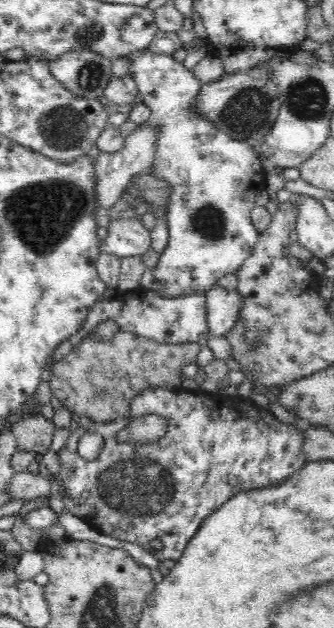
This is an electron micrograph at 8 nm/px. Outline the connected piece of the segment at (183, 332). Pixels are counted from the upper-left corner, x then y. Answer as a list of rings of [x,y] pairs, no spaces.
[[[142,288],[126,291],[126,294],[122,294],[118,300],[94,303],[84,318],[82,326],[68,336],[68,342],[76,346],[82,337],[100,327],[108,319],[112,319],[120,328],[126,328],[131,332],[153,338],[155,342],[166,342],[167,344],[197,342],[199,336],[207,332],[205,295],[194,294],[194,296],[184,296],[184,298],[162,298],[152,290]]]

